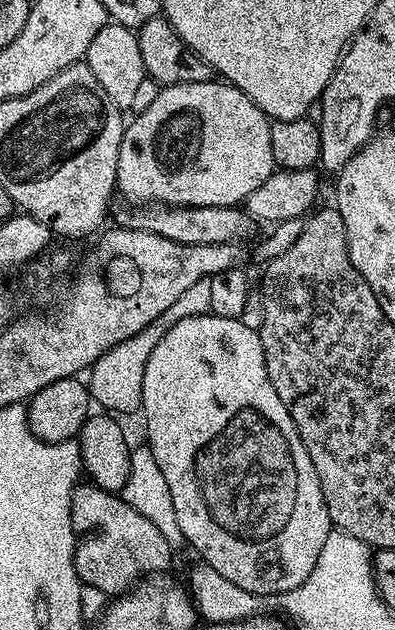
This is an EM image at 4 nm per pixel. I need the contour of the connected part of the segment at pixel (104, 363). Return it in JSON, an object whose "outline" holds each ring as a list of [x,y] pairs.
{"outline":[[[210,277],[202,278],[199,282],[194,282],[185,294],[175,300],[165,313],[144,327],[138,334],[116,344],[110,351],[104,352],[92,365],[88,378],[88,387],[91,399],[98,405],[104,407],[108,412],[119,414],[118,412],[132,412],[141,409],[142,379],[145,374],[146,362],[149,361],[150,354],[153,353],[154,346],[167,334],[170,329],[177,325],[182,318],[207,315],[210,312],[211,303]]]}

